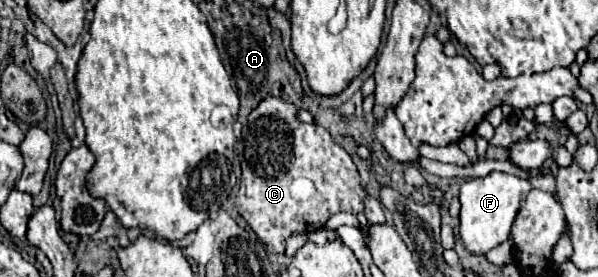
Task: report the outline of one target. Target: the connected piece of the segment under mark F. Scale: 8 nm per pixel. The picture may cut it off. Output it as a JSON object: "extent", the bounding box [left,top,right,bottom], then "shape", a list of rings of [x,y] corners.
{"extent":[460,172,530,254],"shape":[[[490,172],[484,178],[468,178],[460,188],[460,234],[466,248],[474,254],[486,254],[510,236],[510,228],[522,206],[522,194],[530,190],[524,178],[506,172]]]}

